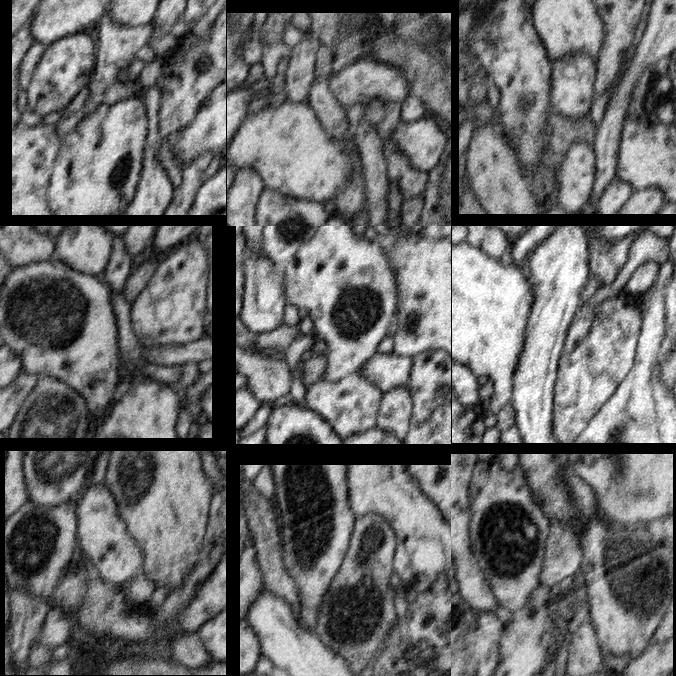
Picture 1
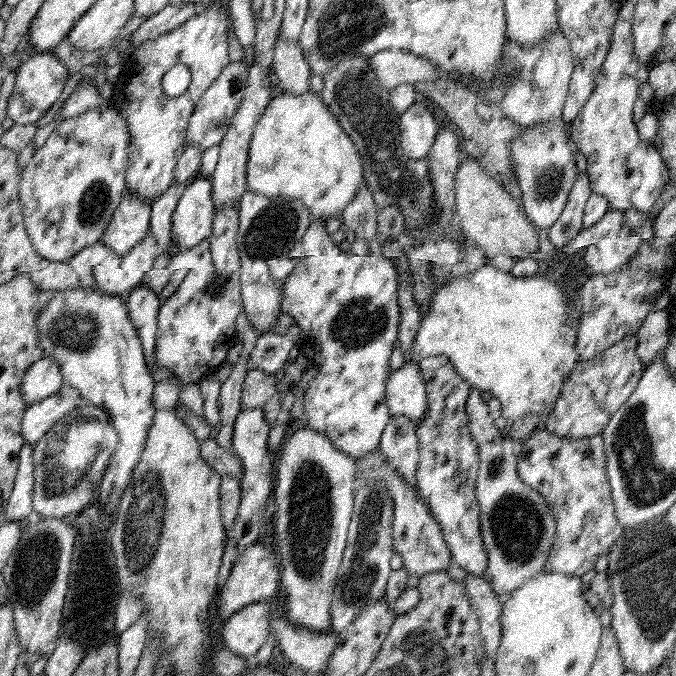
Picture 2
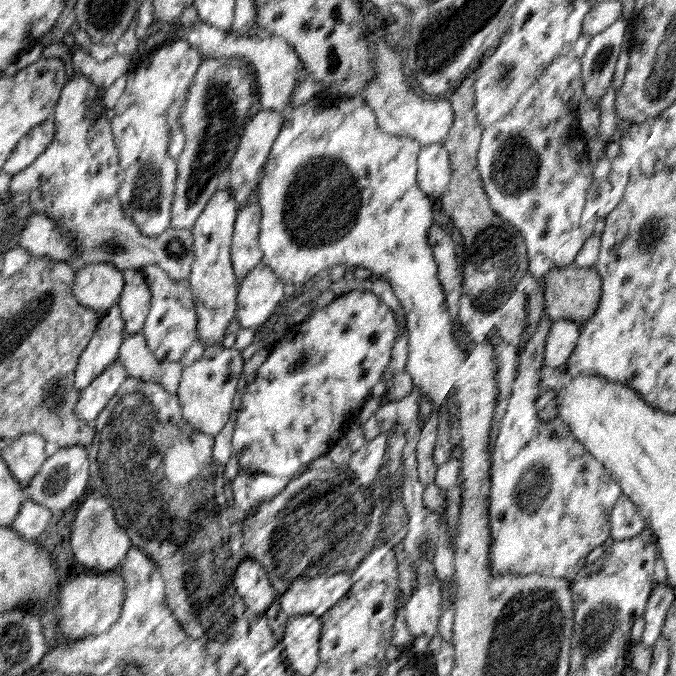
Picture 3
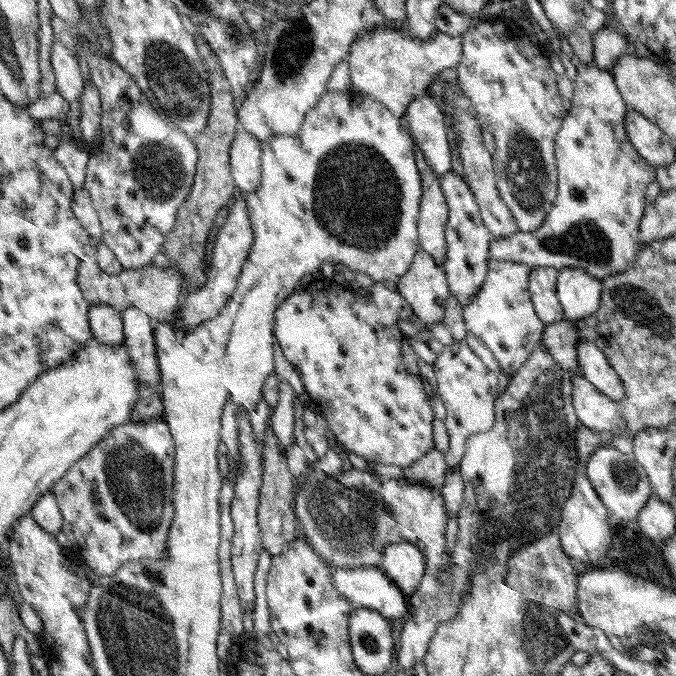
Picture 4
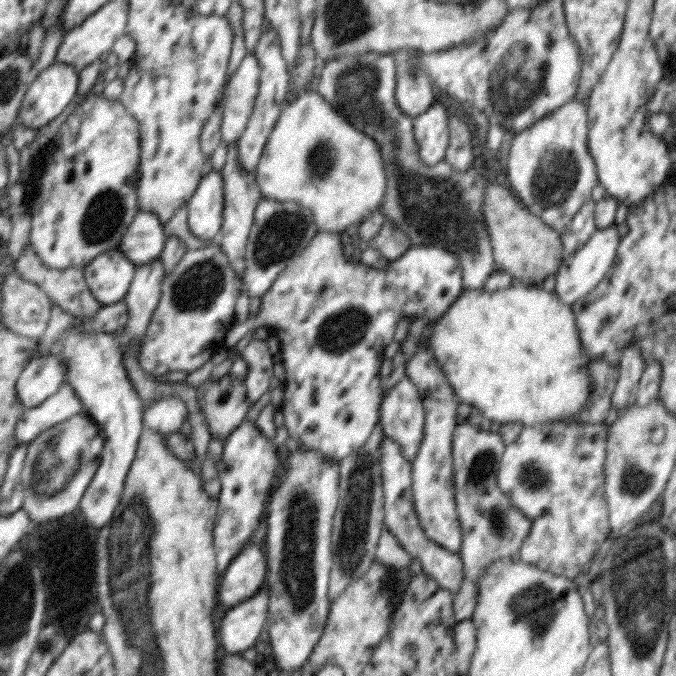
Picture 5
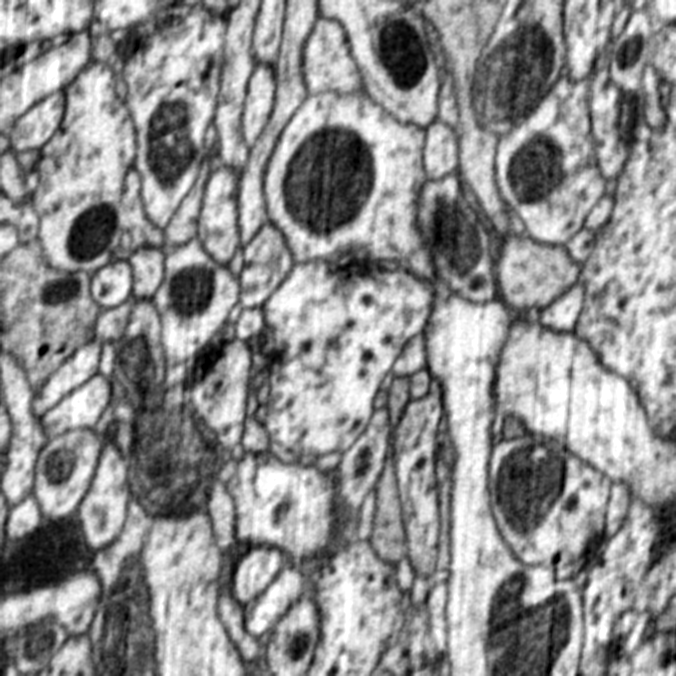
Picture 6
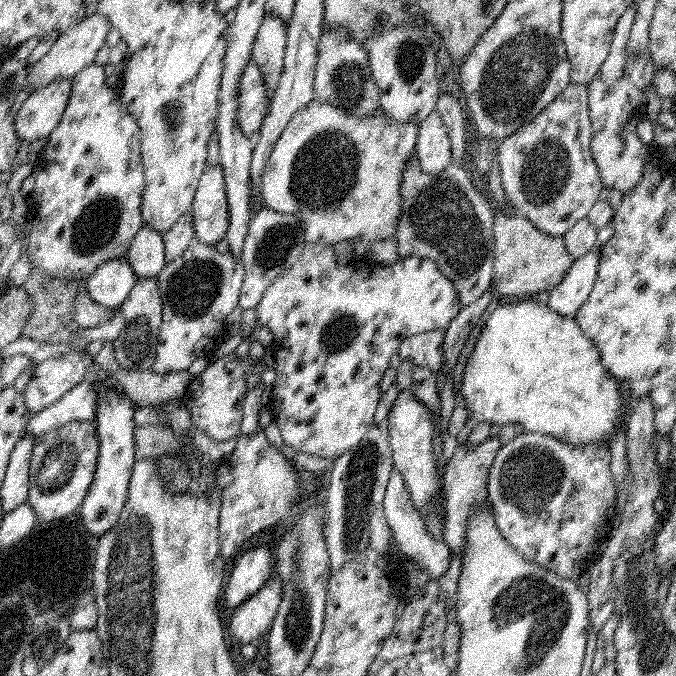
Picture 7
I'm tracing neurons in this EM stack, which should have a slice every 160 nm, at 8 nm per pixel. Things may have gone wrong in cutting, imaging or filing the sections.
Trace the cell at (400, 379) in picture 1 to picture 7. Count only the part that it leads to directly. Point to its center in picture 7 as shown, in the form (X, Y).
(410, 424)

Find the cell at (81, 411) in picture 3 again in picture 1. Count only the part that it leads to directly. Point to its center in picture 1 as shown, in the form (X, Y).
(7, 402)

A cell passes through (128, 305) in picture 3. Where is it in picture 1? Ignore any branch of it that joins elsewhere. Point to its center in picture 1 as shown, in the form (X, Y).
(156, 190)

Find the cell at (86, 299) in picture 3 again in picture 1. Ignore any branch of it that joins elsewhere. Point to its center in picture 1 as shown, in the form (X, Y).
(86, 245)

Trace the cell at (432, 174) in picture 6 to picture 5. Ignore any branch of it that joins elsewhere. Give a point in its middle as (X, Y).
(431, 128)

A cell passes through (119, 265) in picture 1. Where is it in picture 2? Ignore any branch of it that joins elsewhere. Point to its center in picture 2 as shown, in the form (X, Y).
(143, 305)

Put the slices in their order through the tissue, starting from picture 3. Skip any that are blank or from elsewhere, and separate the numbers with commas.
3, 4, 6, 7, 5, 2, 1

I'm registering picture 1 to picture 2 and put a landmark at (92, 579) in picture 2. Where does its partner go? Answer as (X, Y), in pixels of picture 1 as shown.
(83, 578)

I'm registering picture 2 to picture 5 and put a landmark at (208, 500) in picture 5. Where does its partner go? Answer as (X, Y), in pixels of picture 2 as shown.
(221, 499)

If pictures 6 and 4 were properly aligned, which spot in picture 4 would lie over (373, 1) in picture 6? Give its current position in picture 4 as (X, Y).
(314, 10)

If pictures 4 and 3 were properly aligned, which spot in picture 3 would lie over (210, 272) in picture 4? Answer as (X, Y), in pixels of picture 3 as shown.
(469, 272)

